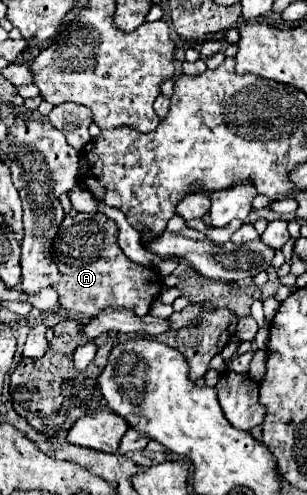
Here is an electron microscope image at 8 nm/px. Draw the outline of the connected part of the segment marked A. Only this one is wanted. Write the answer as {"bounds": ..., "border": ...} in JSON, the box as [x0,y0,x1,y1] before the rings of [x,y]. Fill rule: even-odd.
{"bounds":[52,212,164,318],"border":[[[78,212],[76,216],[66,216],[54,238],[52,256],[62,274],[60,282],[54,286],[60,296],[58,304],[86,318],[96,318],[108,306],[126,308],[144,316],[150,312],[150,306],[164,286],[156,268],[140,266],[122,252],[118,246],[116,222],[98,212]]]}

